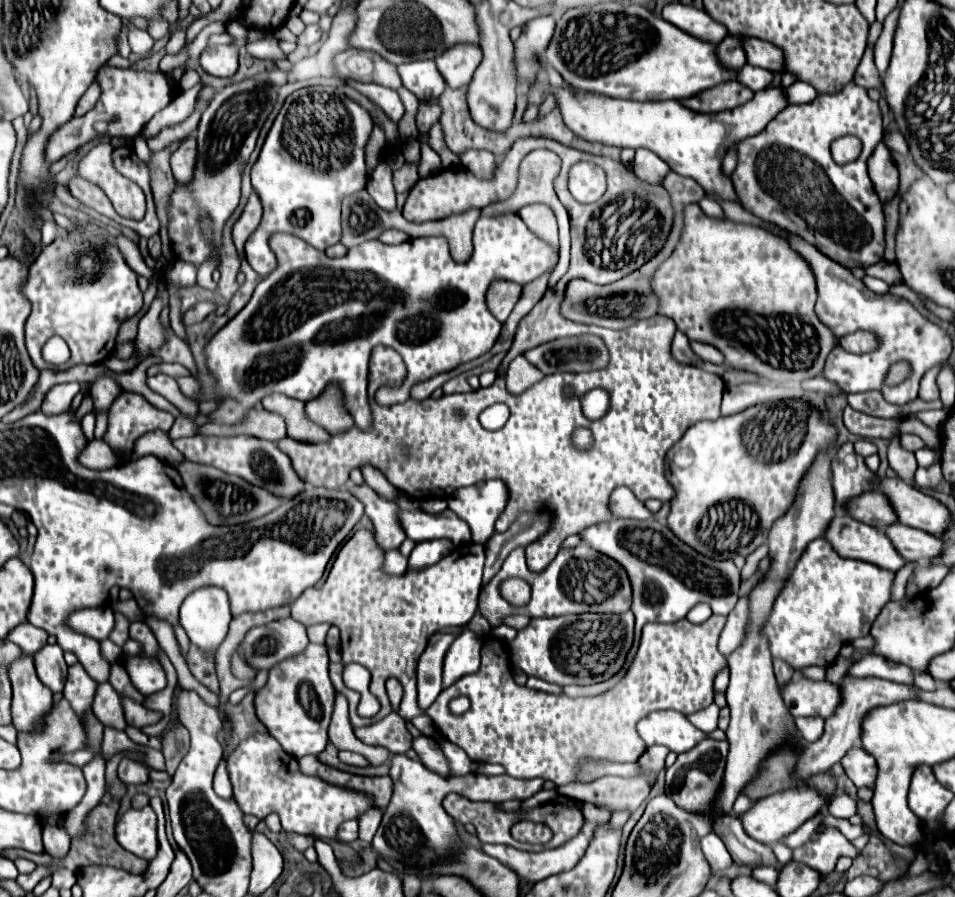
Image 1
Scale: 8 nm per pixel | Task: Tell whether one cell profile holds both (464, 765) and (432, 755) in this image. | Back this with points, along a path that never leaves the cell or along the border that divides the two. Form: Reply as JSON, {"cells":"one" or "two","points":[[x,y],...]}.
{"cells":"two","points":[[438,740],[440,746],[442,747],[442,750],[445,752],[445,757],[448,759],[448,762],[450,763],[451,775]]}

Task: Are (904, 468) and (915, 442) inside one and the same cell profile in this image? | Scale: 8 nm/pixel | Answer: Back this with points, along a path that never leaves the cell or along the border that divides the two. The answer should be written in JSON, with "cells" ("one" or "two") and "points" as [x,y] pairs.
{"cells":"two","points":[[899,435],[900,446],[904,450],[907,450],[908,452],[915,453]]}

